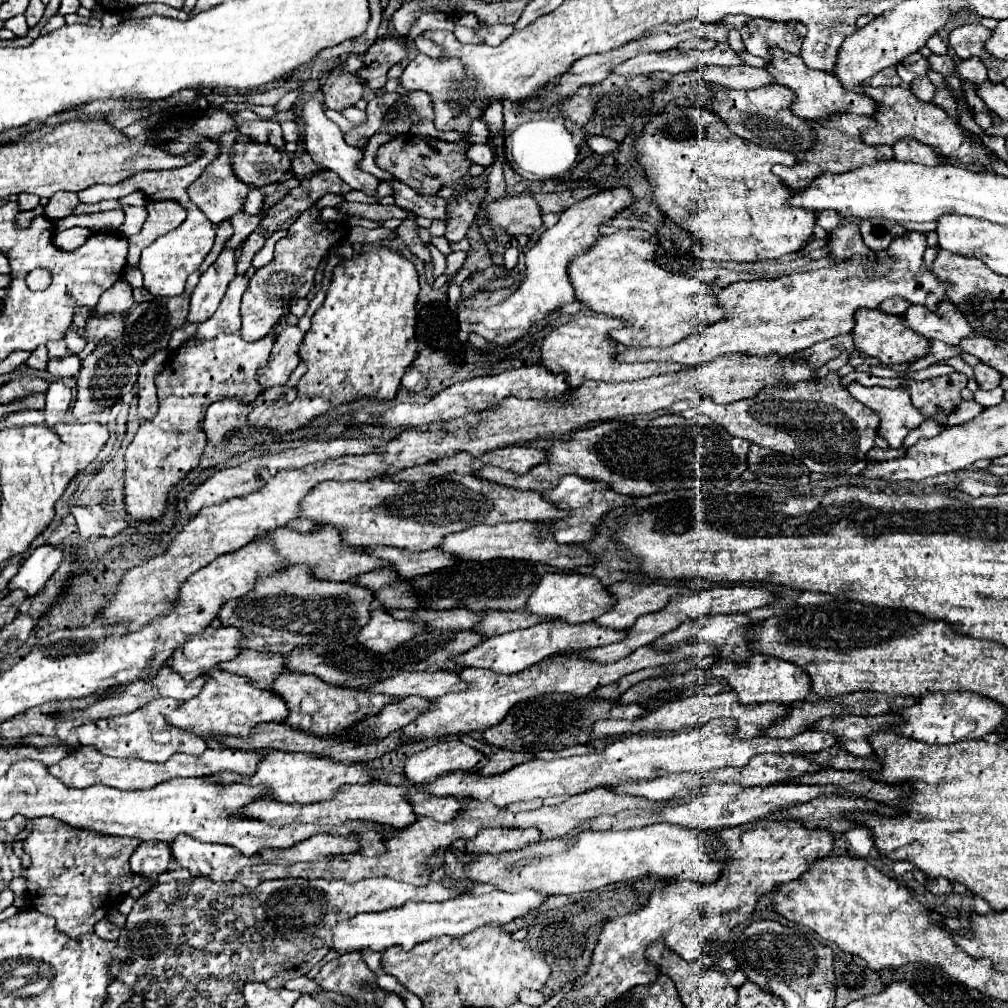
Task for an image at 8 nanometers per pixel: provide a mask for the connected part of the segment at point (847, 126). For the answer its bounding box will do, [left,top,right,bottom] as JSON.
[774,114,894,190]

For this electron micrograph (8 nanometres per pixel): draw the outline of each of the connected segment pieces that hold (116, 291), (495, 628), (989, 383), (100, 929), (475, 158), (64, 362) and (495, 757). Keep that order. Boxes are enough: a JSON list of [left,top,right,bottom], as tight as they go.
[[96,278,132,312],[474,610,548,636],[974,364,1002,390],[94,918,120,940],[468,144,494,166],[46,356,80,378],[480,750,534,776]]

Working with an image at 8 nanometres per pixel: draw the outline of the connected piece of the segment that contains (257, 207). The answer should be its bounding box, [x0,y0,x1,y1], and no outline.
[244,188,264,214]

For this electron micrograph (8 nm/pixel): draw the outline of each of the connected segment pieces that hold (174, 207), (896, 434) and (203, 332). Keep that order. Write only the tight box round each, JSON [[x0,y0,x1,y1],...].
[[128,202,186,268],[848,382,926,448],[194,276,248,340]]

